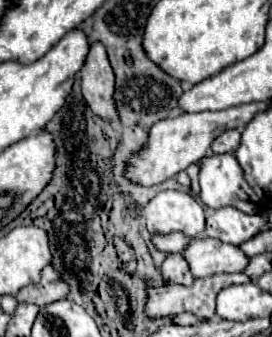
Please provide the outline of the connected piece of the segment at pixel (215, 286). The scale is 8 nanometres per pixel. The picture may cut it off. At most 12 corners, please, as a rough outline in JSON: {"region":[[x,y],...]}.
{"region":[[244,273],[210,275],[190,287],[150,289],[146,313],[214,317],[216,295],[248,283]]}

